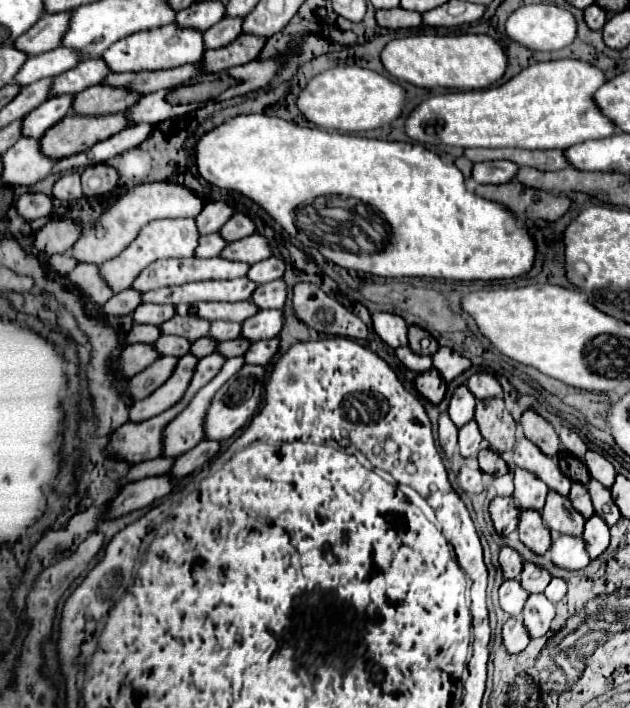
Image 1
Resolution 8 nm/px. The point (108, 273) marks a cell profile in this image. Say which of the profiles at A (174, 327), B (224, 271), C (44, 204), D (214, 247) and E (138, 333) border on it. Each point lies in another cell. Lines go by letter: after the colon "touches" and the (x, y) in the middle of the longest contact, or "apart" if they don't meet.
A: apart
B: touches (158, 260)
C: apart
D: touches (196, 246)
E: apart

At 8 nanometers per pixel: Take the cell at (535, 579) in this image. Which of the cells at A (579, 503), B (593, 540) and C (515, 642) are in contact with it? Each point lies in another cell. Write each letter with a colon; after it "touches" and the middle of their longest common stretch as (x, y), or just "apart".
A: apart
B: apart
C: apart

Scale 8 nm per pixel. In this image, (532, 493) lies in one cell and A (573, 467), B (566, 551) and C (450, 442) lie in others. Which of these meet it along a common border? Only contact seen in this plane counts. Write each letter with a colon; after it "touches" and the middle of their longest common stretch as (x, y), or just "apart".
A: apart
B: apart
C: apart

